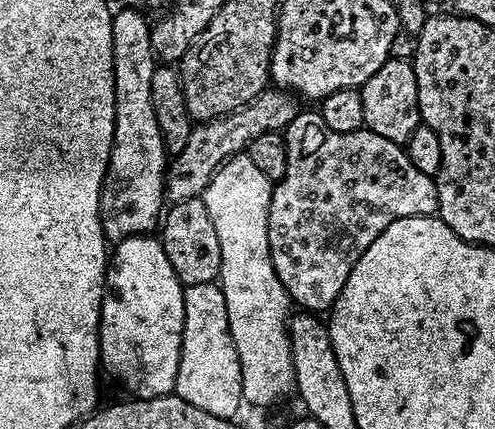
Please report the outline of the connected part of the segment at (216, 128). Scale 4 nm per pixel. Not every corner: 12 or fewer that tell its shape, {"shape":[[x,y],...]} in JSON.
{"shape":[[288,90],[197,123],[165,177],[170,204],[196,199],[221,164],[255,137],[284,132]]}

